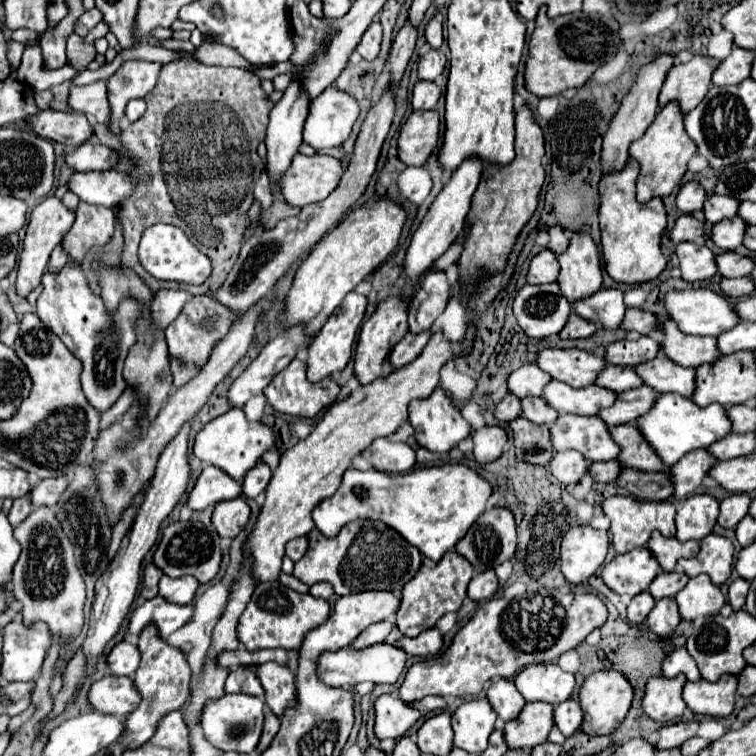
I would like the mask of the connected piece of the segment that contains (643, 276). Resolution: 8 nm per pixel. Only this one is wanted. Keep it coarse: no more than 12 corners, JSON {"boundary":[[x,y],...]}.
{"boundary":[[638,165],[600,181],[606,273],[656,279],[666,209],[636,199]]}

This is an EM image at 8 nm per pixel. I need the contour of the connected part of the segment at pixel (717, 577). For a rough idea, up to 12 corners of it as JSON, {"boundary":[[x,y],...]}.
{"boundary":[[710,533],[700,553],[678,561],[688,577],[706,573],[722,585],[732,571],[734,545]]}

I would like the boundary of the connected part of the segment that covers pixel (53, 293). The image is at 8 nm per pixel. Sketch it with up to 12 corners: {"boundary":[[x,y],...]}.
{"boundary":[[80,267],[44,273],[38,317],[104,413],[126,383],[138,305],[110,317]]}

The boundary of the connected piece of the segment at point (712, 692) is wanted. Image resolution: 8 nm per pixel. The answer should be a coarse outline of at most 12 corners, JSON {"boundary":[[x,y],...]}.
{"boundary":[[738,677],[686,681],[684,701],[698,715],[726,717]]}

